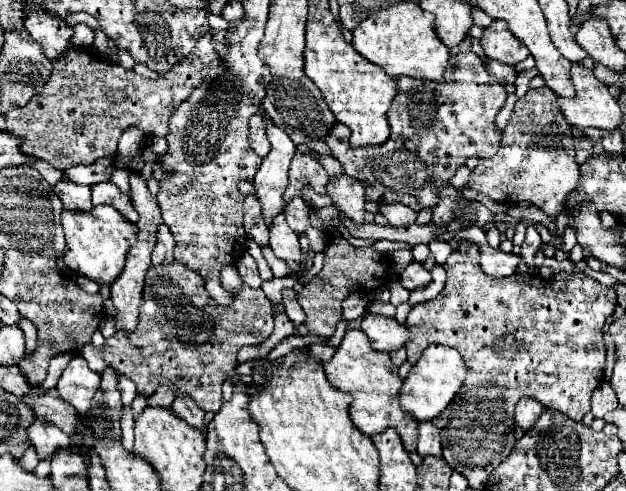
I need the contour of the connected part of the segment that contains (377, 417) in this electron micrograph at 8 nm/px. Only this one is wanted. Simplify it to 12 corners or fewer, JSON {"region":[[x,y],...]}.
{"region":[[345,334],[325,376],[353,394],[351,420],[373,436],[395,428],[407,452],[417,420],[387,352]]}

